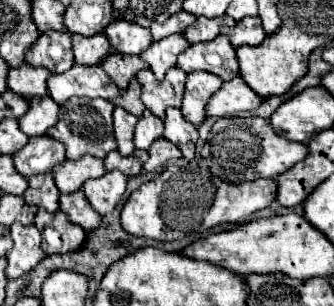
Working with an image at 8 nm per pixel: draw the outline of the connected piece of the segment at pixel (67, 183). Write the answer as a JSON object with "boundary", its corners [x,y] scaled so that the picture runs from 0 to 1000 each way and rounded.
{"boundary":[[[251,510],[246,523],[228,529],[192,523],[180,542],[162,549],[162,588],[180,634],[216,634],[240,621],[257,588],[293,582],[305,569],[311,569],[311,536],[281,510]]]}

